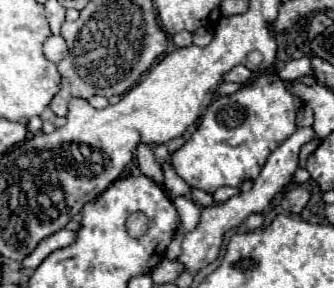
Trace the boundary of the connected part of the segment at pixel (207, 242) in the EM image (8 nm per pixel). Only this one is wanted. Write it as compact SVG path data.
M298 128L286 142L282 142L266 160L266 164L262 166L262 172L258 174L258 178L254 180L252 188L248 192L242 192L234 198L230 198L228 202L222 202L222 204L212 204L208 208L202 208L202 214L200 214L200 222L198 226L184 236L182 240L182 252L180 256L176 258L188 272L196 272L196 270L202 270L204 266L212 264L218 254L220 254L220 244L222 244L222 238L228 230L236 228L238 224L242 224L250 214L254 212L262 212L276 194L280 194L282 190L286 190L286 186L290 184L292 180L292 174L296 172L298 168L298 150L302 144L310 142L314 138L314 130L312 128Z

